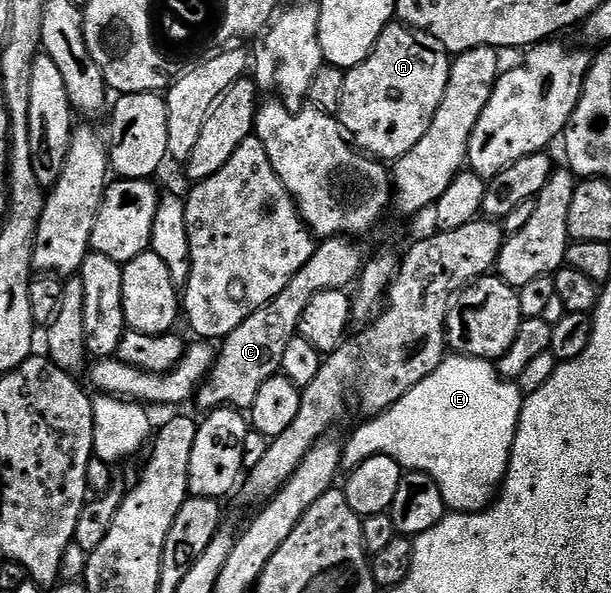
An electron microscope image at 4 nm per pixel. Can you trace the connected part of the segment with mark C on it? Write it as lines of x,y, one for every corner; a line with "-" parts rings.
348,237
324,239
317,246
310,261
302,265
290,285
286,285
286,289
282,289
276,299
271,299
265,307
246,317
246,321
242,321
242,325
238,325
238,329
234,329
234,333
230,333
219,344
216,362
212,364
212,371
196,392
194,403
204,407
205,412
215,411
217,407
251,409
254,397
258,397
258,389
262,389
264,382
280,371
286,345
290,345
290,341
297,338
300,318
310,297
326,289
343,291
359,280
366,255
360,252
356,243
359,242

